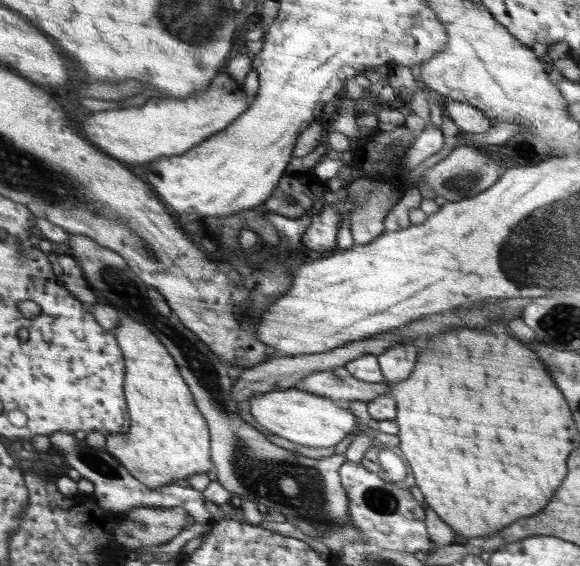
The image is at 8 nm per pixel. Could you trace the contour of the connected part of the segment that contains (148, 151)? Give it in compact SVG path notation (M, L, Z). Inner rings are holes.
M224 73L211 81L209 88L205 88L202 92L195 92L193 96L183 99L155 99L155 101L147 101L143 107L93 113L83 121L83 129L85 129L87 139L91 139L95 145L99 145L105 153L111 153L115 159L121 159L127 163L145 163L145 161L157 159L161 155L181 155L185 151L189 152L189 149L198 147L210 137L225 132L249 109L250 105L245 101L243 84L238 84L233 77L230 77L230 74Z

